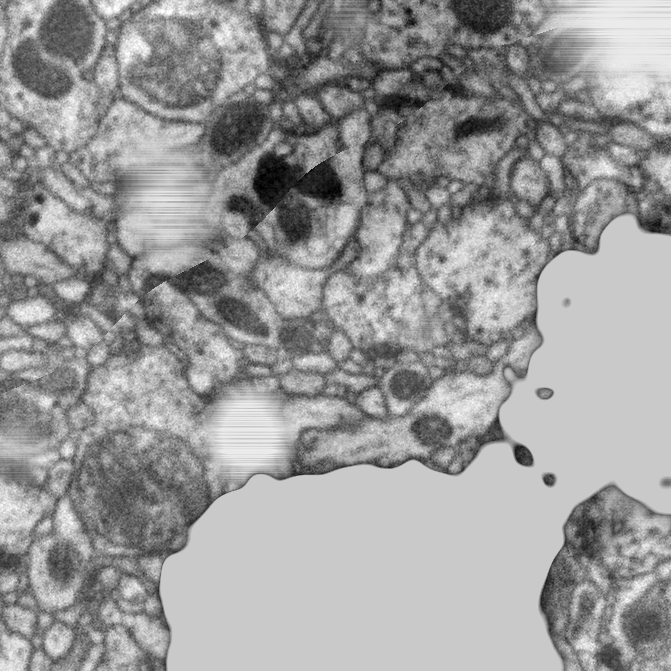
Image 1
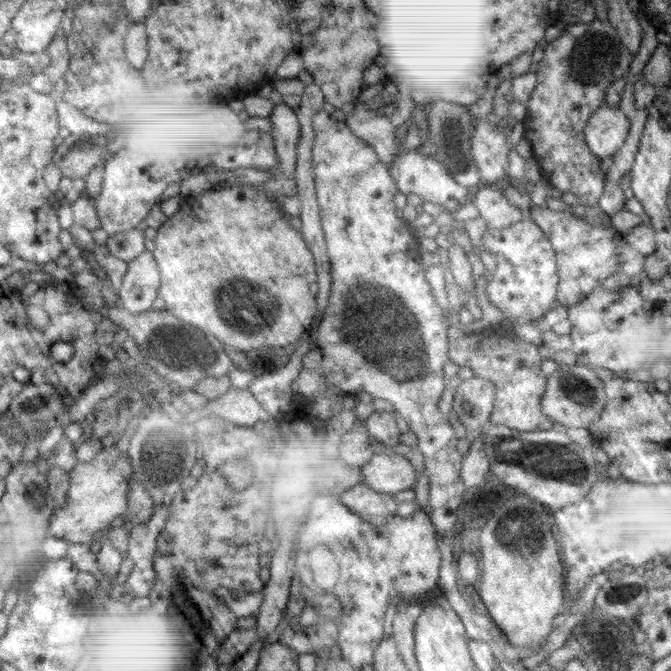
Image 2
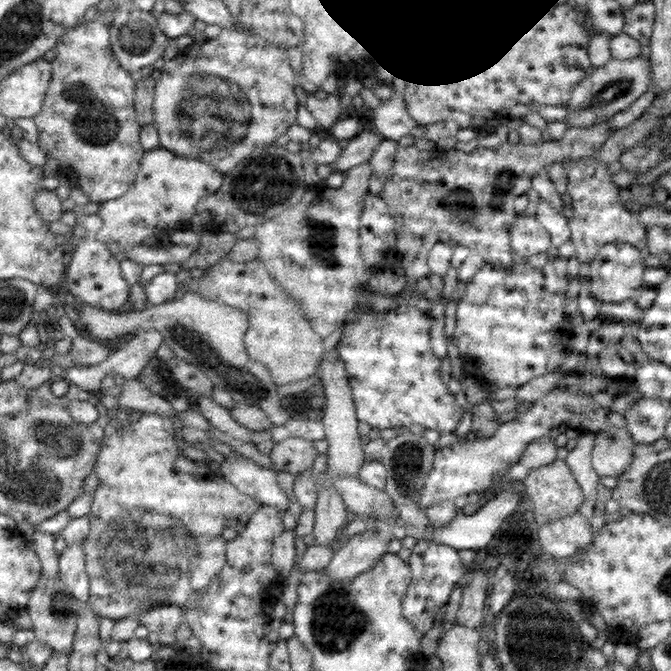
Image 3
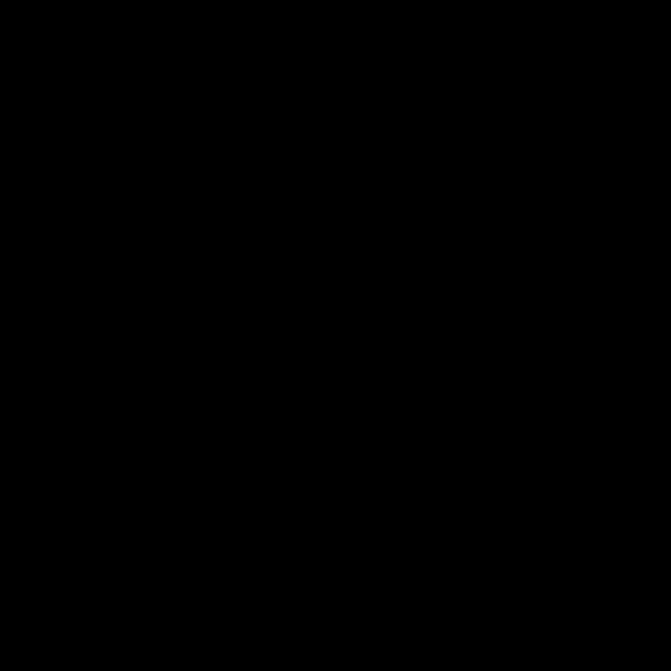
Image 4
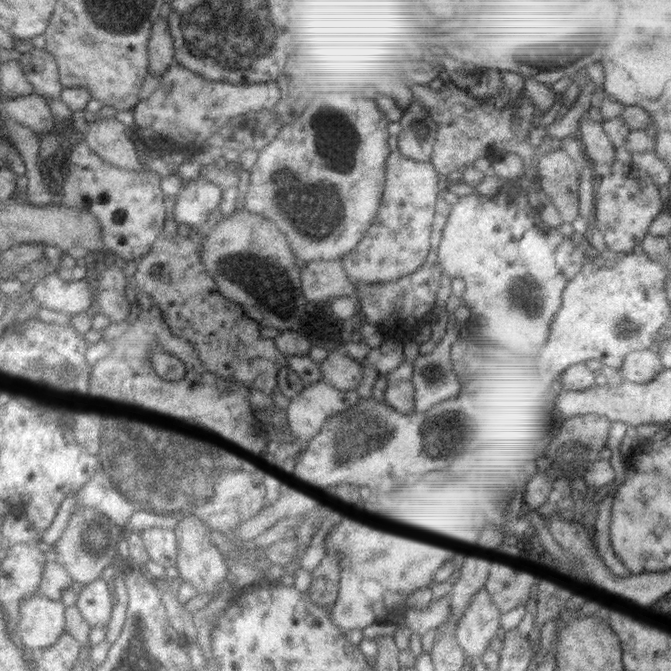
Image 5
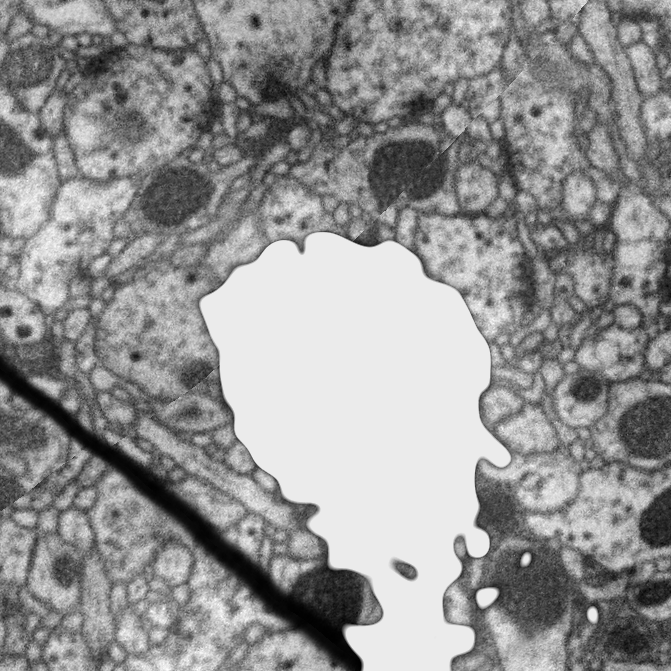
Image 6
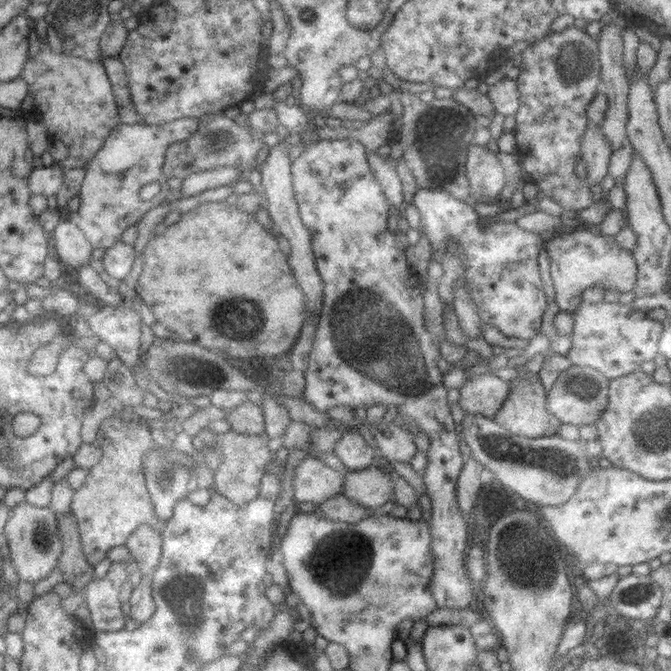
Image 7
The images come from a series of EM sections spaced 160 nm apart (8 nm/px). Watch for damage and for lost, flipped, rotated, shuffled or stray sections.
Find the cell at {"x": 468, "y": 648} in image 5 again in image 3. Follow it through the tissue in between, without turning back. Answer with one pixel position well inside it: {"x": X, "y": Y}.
{"x": 457, "y": 648}

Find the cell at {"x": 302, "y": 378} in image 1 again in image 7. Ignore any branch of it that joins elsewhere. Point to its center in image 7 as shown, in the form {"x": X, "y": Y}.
{"x": 247, "y": 420}

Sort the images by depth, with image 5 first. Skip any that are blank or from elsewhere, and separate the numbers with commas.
5, 1, 3, 6, 7, 2

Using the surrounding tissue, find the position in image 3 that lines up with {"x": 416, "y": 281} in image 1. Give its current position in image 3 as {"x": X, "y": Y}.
{"x": 421, "y": 346}

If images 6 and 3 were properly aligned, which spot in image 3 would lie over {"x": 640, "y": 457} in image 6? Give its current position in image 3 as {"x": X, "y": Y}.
{"x": 660, "y": 517}

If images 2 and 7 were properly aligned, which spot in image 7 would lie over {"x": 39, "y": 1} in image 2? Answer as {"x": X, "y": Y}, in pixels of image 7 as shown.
{"x": 19, "y": 26}

